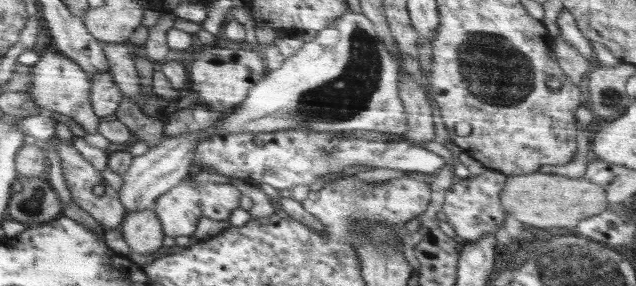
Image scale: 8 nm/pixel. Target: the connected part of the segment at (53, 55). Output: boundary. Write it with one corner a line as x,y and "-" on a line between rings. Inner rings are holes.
52,43
37,49
36,63
32,66
31,86
26,92
31,94
31,100
37,104
41,111
48,110
69,116
83,127
87,134
99,133
99,117
91,106
91,81
90,74
85,72
71,57
63,55

